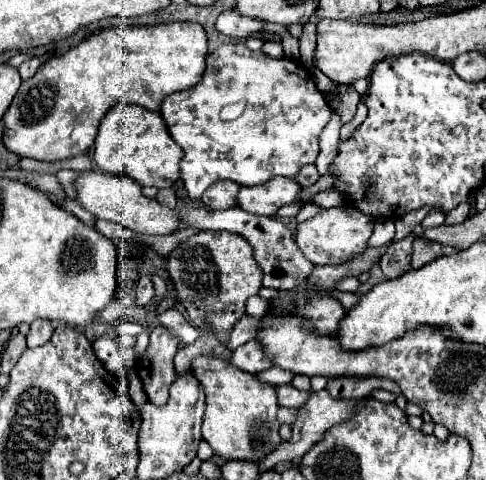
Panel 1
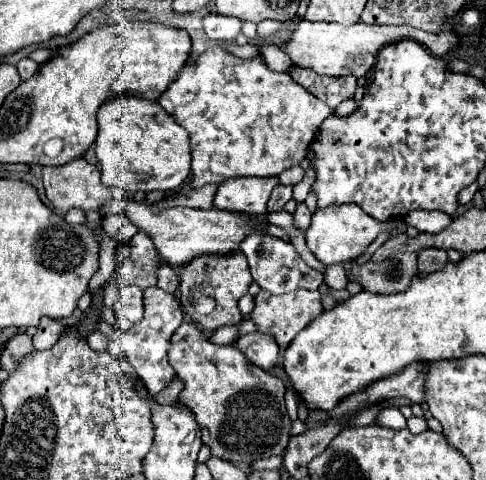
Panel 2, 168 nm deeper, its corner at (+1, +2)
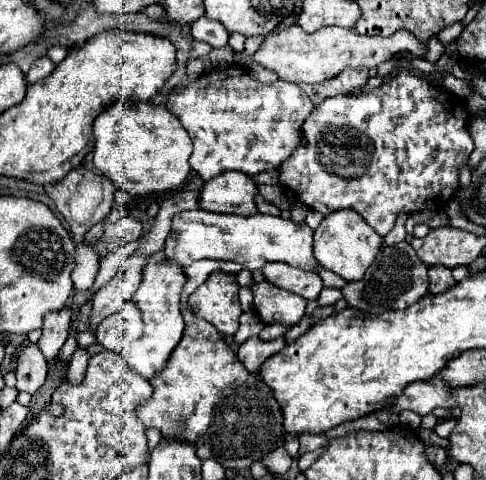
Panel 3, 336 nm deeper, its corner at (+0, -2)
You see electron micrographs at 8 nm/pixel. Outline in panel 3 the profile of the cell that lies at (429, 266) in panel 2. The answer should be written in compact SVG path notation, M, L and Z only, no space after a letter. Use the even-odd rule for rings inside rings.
M440 266L430 268L430 294L442 294L448 288L452 288L454 284L456 282L448 268L440 268Z

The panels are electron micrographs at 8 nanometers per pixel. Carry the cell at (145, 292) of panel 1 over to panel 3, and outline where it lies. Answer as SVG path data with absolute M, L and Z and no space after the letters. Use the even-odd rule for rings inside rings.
M128 302L120 312L102 320L96 330L96 344L110 352L122 352L142 334L142 314Z

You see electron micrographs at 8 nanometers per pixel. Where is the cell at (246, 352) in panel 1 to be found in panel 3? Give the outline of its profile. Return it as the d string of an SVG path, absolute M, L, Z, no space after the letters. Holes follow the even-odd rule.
M248 338L240 344L238 358L246 366L248 372L258 372L260 366L274 354L278 354L286 346L286 340L274 338L274 340L260 340L260 338Z

